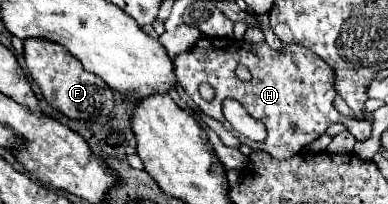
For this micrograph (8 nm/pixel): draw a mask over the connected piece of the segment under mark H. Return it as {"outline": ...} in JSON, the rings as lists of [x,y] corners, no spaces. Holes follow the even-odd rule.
{"outline":[[[200,38],[192,50],[186,50],[176,56],[174,72],[178,82],[184,86],[186,94],[194,100],[194,104],[206,116],[222,122],[224,128],[230,130],[242,144],[250,146],[252,150],[264,150],[272,154],[274,158],[280,158],[280,160],[292,158],[294,154],[300,152],[300,148],[314,142],[318,136],[326,132],[330,124],[336,124],[336,122],[344,124],[358,142],[364,142],[370,138],[370,130],[372,130],[370,124],[346,118],[340,112],[336,112],[336,108],[332,106],[332,100],[336,96],[332,68],[312,50],[304,50],[302,46],[288,44],[284,46],[282,52],[276,52],[266,42],[248,44],[248,42],[238,42],[234,38]],[[238,64],[244,64],[250,70],[252,74],[250,82],[242,82],[236,76],[234,70]],[[202,82],[212,84],[212,88],[216,90],[216,96],[212,102],[206,102],[200,98],[198,86]],[[226,98],[238,100],[252,118],[264,122],[268,130],[268,136],[264,142],[252,142],[250,138],[232,130],[230,122],[222,114],[222,102]]]}

